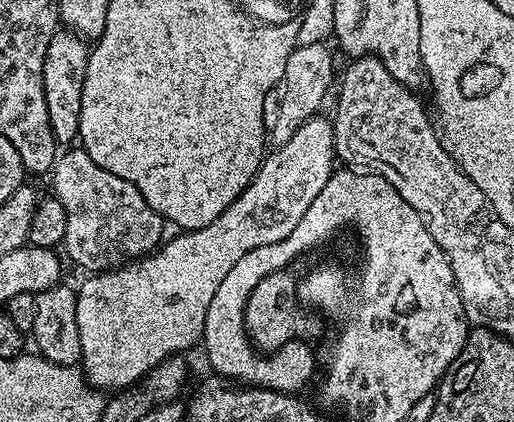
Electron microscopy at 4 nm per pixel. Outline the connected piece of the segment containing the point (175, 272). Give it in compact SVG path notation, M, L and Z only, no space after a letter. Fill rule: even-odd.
M322 116L311 117L309 121L302 123L302 127L298 127L298 131L294 131L294 135L290 135L290 139L285 145L273 148L261 161L260 169L246 187L246 191L242 191L242 195L238 195L238 199L234 199L234 203L230 203L230 207L226 211L222 211L222 215L218 219L214 219L214 223L201 229L177 232L173 241L164 241L155 251L131 263L125 263L115 269L95 275L85 276L85 281L78 285L76 314L78 315L78 335L80 336L80 361L82 366L84 365L82 373L87 384L100 391L123 391L137 384L140 378L146 376L160 361L173 355L183 354L185 352L183 349L188 349L195 341L197 344L201 340L206 311L210 311L210 299L214 299L214 291L218 291L218 283L222 283L222 279L226 279L230 267L234 267L234 263L238 263L238 259L242 259L242 255L246 255L246 251L254 251L254 247L266 247L266 243L278 243L278 239L286 239L286 235L290 235L290 231L294 231L294 227L298 227L298 222L302 219L302 215L306 215L310 203L314 203L318 191L322 191L322 187L326 187L326 183L331 179L334 172L332 161L337 160L336 144L332 134L332 121Z

